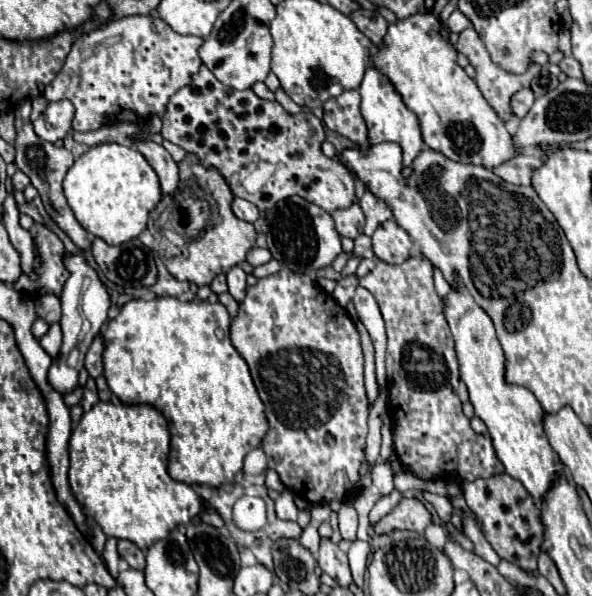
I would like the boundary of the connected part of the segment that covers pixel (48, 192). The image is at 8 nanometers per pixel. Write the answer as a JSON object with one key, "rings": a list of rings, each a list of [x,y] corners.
{"rings":[[[24,100],[18,108],[16,108],[16,166],[30,178],[32,186],[38,190],[42,202],[44,202],[44,208],[48,212],[48,216],[52,218],[52,222],[66,232],[66,236],[80,248],[80,250],[90,250],[92,242],[88,240],[88,232],[80,226],[80,222],[76,222],[74,214],[72,214],[72,208],[68,206],[68,200],[64,196],[64,190],[62,190],[62,180],[68,172],[68,168],[74,164],[74,156],[66,150],[66,148],[58,148],[50,142],[44,142],[40,140],[34,130],[32,130],[32,122],[30,122],[30,100]]]}

